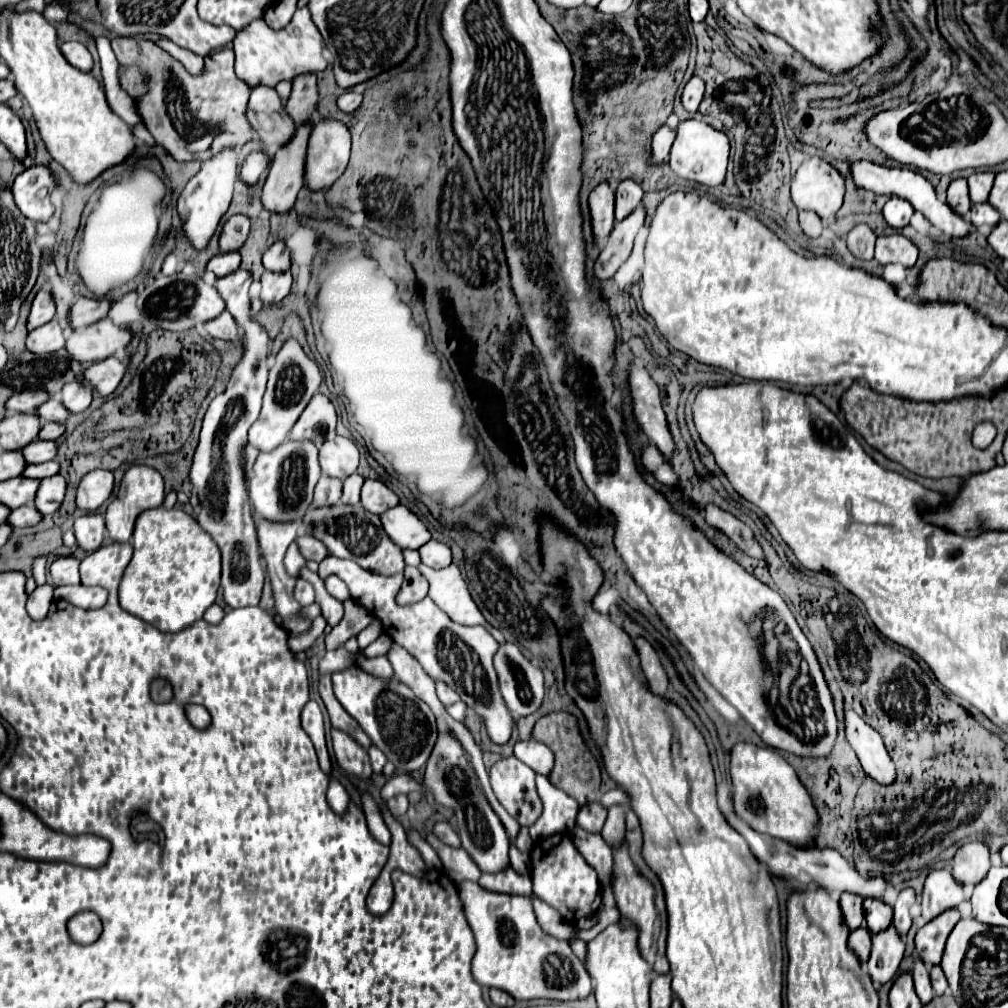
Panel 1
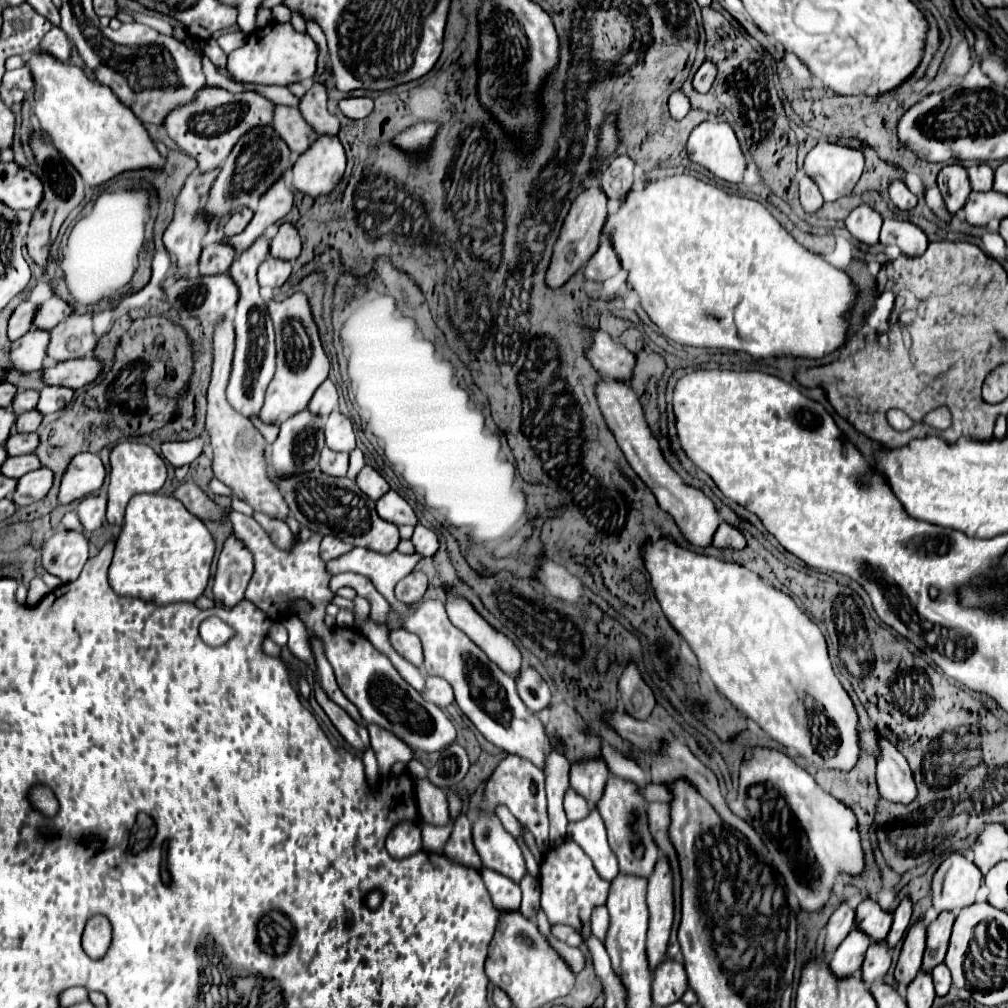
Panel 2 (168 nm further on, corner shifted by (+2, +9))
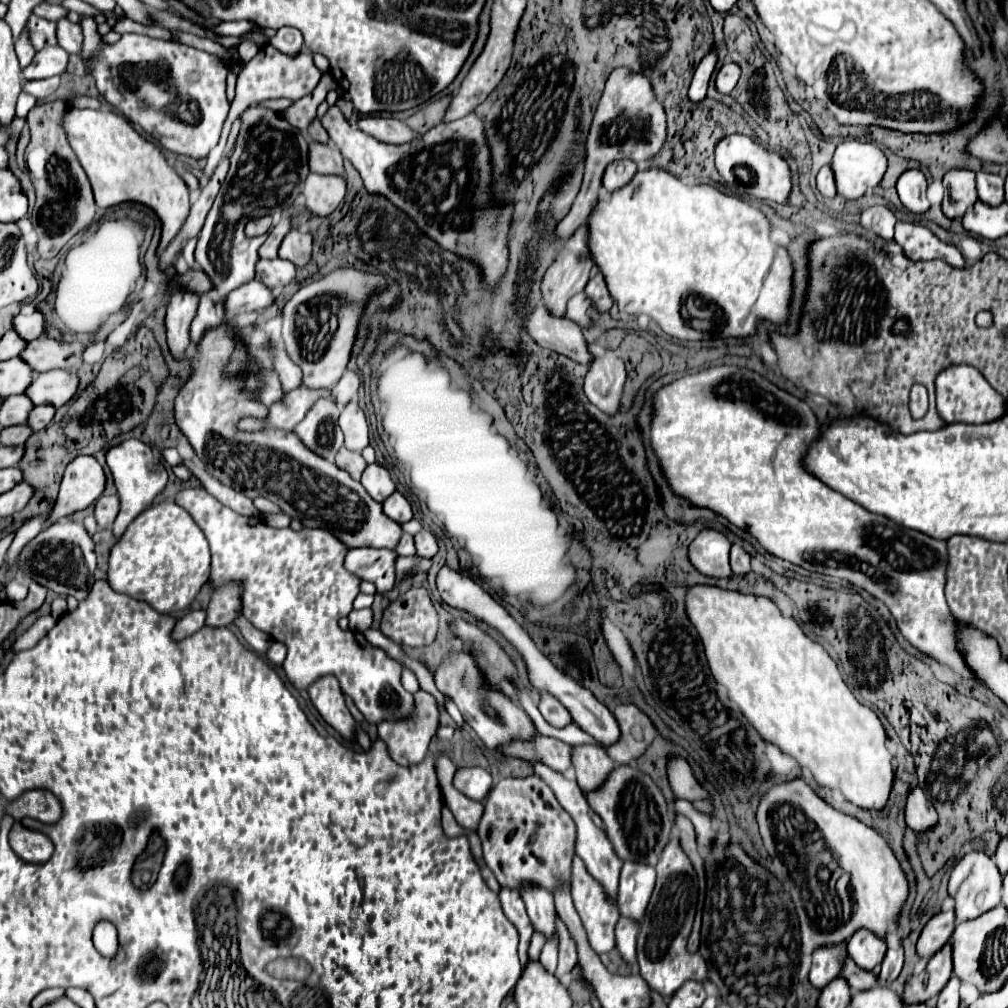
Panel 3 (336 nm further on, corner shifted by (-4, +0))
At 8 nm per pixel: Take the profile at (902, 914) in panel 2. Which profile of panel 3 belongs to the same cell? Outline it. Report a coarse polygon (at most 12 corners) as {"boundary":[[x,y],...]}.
{"boundary":[[903,949],[887,953],[879,983],[893,983],[903,967]]}

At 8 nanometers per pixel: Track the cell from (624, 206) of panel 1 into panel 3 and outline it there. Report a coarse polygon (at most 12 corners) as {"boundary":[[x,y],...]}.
{"boundary":[[631,159],[607,165],[601,181],[609,193],[627,185],[637,165]]}

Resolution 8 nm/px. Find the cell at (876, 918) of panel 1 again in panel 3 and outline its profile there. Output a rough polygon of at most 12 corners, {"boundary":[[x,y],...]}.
{"boundary":[[867,929],[847,943],[849,957],[867,971],[881,965],[887,943]]}

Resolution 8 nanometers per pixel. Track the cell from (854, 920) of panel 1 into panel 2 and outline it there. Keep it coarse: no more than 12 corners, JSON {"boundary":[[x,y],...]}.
{"boundary":[[841,902],[825,926],[825,954],[855,928],[855,910]]}

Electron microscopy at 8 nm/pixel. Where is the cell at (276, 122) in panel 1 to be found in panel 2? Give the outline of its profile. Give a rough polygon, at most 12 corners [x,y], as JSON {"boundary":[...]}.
{"boundary":[[275,104],[271,126],[293,160],[317,132],[293,106]]}

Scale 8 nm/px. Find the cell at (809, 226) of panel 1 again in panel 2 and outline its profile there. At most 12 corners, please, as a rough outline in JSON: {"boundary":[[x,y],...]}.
{"boundary":[[807,176],[799,182],[799,200],[807,214],[817,214],[823,196]]}

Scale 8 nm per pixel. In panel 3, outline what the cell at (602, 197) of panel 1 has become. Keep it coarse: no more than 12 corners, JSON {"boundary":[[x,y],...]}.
{"boundary":[[587,227],[559,251],[541,281],[545,307],[565,317],[589,281]]}

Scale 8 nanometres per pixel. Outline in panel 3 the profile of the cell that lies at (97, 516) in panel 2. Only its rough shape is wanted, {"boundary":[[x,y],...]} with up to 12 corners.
{"boundary":[[101,495],[95,519],[99,529],[113,525],[119,497]]}

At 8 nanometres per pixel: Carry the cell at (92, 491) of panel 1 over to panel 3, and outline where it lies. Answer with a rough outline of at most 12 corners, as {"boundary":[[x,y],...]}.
{"boundary":[[75,457],[63,473],[49,523],[89,507],[105,489],[95,457]]}

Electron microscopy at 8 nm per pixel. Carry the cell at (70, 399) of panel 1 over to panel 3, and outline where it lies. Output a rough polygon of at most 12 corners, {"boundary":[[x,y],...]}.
{"boundary":[[51,405],[33,407],[27,425],[41,431],[55,415]]}

